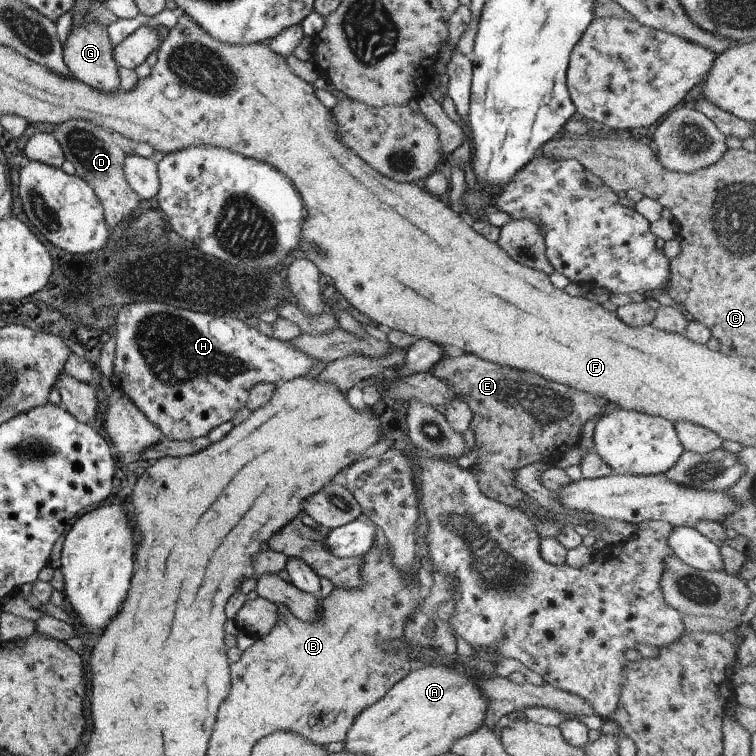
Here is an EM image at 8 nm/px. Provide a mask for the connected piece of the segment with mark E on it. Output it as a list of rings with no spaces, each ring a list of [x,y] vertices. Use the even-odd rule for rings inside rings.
[[[468,353],[440,359],[429,373],[452,386],[472,410],[469,428],[475,434],[478,448],[475,476],[480,490],[488,498],[516,506],[525,513],[533,500],[516,488],[516,472],[540,462],[556,467],[563,454],[579,444],[584,424],[600,416],[609,404],[602,396],[546,380],[533,372],[518,372]]]

